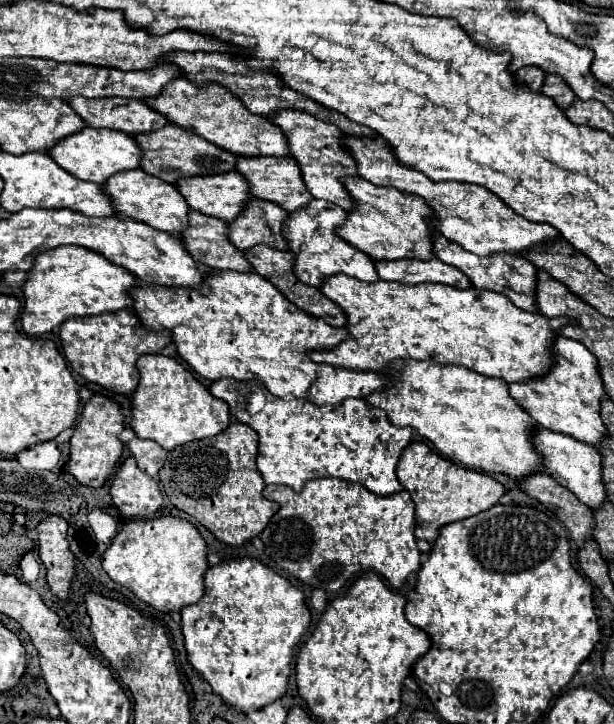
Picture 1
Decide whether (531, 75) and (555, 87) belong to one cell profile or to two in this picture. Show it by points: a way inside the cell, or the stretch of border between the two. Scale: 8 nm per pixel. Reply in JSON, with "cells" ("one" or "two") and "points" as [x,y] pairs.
{"cells":"two","points":[[540,92],[541,87],[543,87],[543,83],[545,82],[545,77],[548,74]]}

